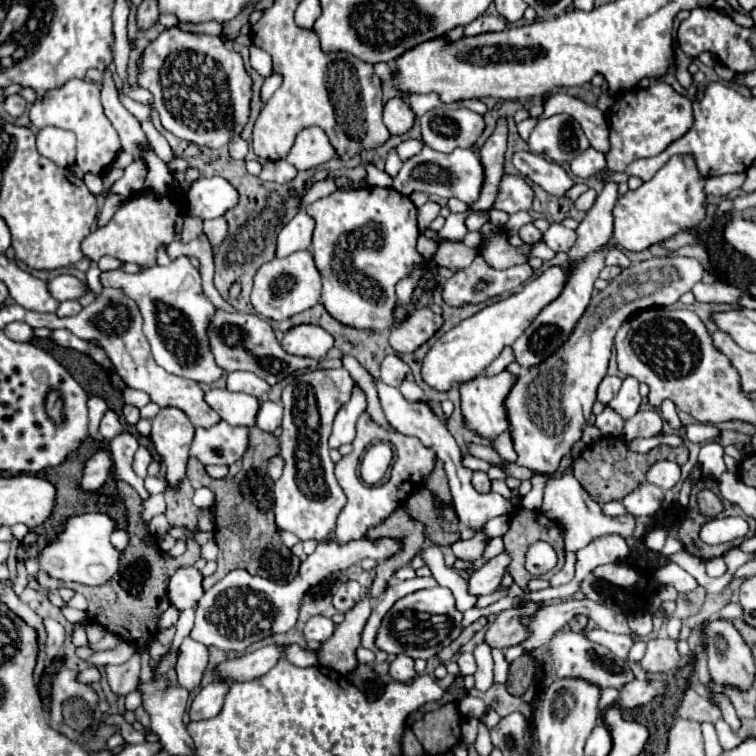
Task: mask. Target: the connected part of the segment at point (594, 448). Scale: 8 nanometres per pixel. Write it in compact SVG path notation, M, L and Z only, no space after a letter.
M601 437L599 441L595 441L583 449L583 453L579 455L579 459L575 463L573 473L575 473L577 481L583 485L583 489L597 503L609 503L615 499L625 499L633 489L637 489L637 485L641 485L645 481L645 473L649 471L649 465L653 465L653 461L673 461L677 465L683 465L683 463L687 463L687 457L689 457L689 449L685 445L681 445L681 447L659 445L659 447L651 449L649 453L641 455L641 453L627 449L623 437Z

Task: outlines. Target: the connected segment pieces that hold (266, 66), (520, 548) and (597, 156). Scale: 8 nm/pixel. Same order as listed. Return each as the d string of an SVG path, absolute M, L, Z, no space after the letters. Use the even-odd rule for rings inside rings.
M251 45L249 49L251 49L251 67L257 69L263 77L269 77L271 71L273 71L273 69L271 69L271 57L269 57L269 55L261 55L263 51L257 49L255 45ZM255 49L257 49L257 51L255 51Z
M515 507L511 513L509 531L505 533L505 549L511 553L513 559L509 565L509 573L525 593L527 583L531 581L531 575L525 571L525 553L537 541L545 541L557 549L559 563L553 571L559 571L565 561L561 527L555 521L549 521L541 511L527 511L523 507Z
M593 147L585 149L577 159L571 161L571 171L577 175L577 177L591 177L595 175L597 171L601 171L605 167L605 155Z

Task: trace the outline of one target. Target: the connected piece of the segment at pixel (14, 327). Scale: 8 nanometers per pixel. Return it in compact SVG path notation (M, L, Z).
M23 321L9 323L9 325L3 329L3 333L5 333L9 339L17 341L17 343L31 343L31 341L35 339L33 327L31 327L31 325L25 325Z

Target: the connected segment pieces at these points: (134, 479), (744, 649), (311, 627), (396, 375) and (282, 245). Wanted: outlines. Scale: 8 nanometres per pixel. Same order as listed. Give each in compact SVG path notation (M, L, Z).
M121 431L117 437L113 437L109 441L109 447L113 453L113 461L115 461L115 479L123 479L123 481L131 483L137 489L137 493L141 495L141 499L149 499L143 479L137 477L137 473L133 473L133 455L139 447L137 439L131 433Z
M711 619L703 629L703 643L705 643L709 673L713 681L721 685L733 685L737 689L747 689L751 685L755 673L755 659L751 655L749 645L745 645L745 641L741 639L741 635L737 633L731 621Z
M313 617L305 625L305 641L307 643L323 643L333 635L333 621L327 617Z
M389 355L381 363L381 381L387 383L387 385L399 387L407 373L409 373L409 367L397 355Z
M301 209L287 225L281 229L277 237L277 257L287 257L295 251L309 249L311 247L311 235L313 235L315 221Z

